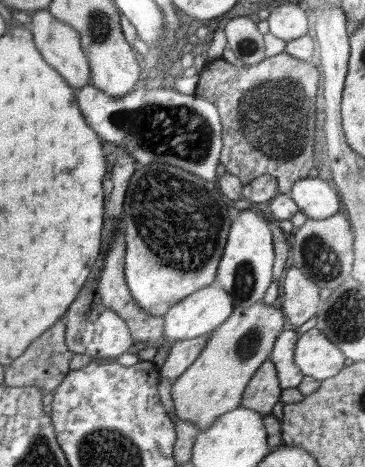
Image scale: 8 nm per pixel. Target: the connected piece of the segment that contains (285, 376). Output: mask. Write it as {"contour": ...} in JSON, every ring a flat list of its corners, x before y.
{"contour":[[291,327,282,330,275,340,269,360,276,368,280,388,297,388,304,378,294,361,295,344,300,334]]}

